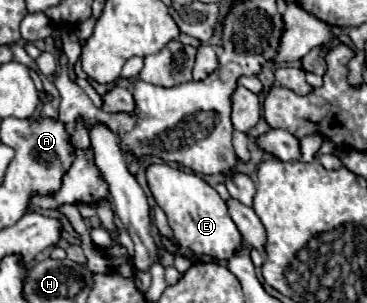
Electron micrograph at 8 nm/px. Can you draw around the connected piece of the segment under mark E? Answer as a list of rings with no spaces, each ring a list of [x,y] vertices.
[[[150,164],[146,168],[146,180],[148,186],[158,202],[158,206],[166,212],[168,222],[174,230],[174,238],[190,248],[196,254],[206,254],[212,258],[230,258],[236,248],[242,244],[240,230],[228,216],[226,202],[220,198],[220,194],[198,174],[174,168],[170,164]]]

